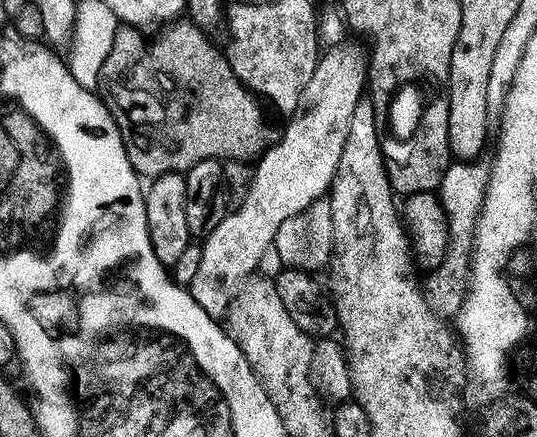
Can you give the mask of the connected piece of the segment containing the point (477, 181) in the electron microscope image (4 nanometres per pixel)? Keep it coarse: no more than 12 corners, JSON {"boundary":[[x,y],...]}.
{"boundary":[[451,161],[440,187],[450,229],[424,278],[427,304],[455,317],[470,287],[475,222],[487,171]]}

